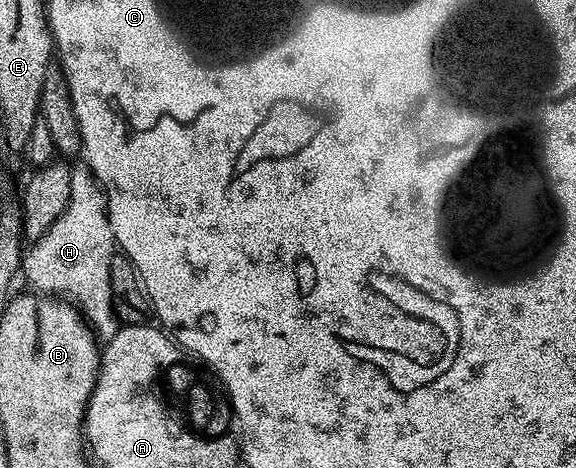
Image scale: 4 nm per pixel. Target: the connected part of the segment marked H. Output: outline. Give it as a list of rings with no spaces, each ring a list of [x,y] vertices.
[[[85,165],[71,166],[70,192],[64,213],[39,239],[29,244],[20,264],[20,275],[42,297],[61,297],[82,312],[91,331],[99,340],[111,339],[120,326],[114,312],[114,290],[110,266],[116,253],[112,227],[106,212],[106,194]]]

